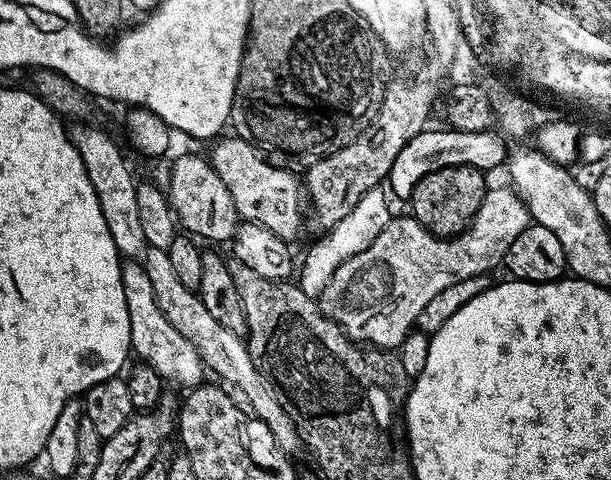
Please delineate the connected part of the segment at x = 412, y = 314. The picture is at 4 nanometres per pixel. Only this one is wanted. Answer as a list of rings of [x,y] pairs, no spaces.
[[[411,216],[390,217],[383,232],[379,232],[379,236],[375,236],[375,240],[367,248],[363,248],[363,252],[351,256],[351,260],[335,268],[335,276],[327,280],[327,286],[323,288],[319,299],[321,311],[358,344],[369,348],[397,348],[416,327],[417,317],[427,308],[429,300],[456,281],[481,274],[481,266],[489,262],[489,246],[493,246],[493,242],[481,242],[481,246],[477,246],[477,234],[485,230],[485,222],[489,222],[489,218],[481,218],[481,226],[477,226],[477,221],[472,218],[469,225],[473,230],[466,226],[452,238],[438,238]]]

